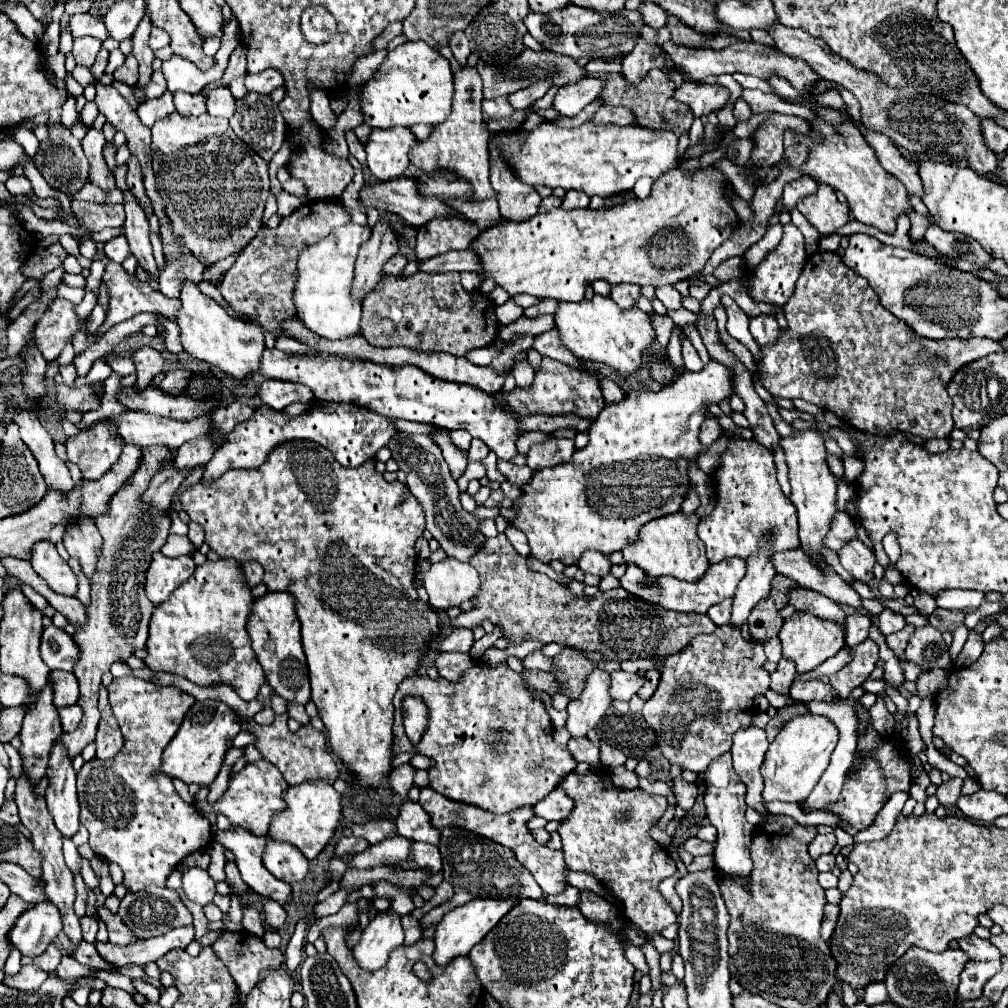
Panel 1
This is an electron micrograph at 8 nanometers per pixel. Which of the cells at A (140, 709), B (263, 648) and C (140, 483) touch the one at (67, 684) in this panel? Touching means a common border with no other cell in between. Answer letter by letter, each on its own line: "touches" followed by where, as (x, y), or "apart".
A: apart
B: apart
C: touches (77, 684)

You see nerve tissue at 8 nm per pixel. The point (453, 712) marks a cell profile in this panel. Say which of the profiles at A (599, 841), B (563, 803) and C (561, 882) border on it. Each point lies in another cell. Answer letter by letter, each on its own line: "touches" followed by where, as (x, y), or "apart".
A: touches (565, 777)
B: touches (544, 796)
C: touches (475, 805)

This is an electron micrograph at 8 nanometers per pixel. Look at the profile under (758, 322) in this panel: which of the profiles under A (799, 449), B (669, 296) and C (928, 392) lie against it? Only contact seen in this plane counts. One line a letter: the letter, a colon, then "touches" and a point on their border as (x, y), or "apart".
A: apart
B: apart
C: touches (773, 343)

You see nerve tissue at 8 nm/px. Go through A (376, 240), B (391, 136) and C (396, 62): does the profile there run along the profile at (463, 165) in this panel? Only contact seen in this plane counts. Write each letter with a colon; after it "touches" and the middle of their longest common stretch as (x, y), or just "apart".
A: apart
B: touches (408, 154)
C: touches (451, 102)

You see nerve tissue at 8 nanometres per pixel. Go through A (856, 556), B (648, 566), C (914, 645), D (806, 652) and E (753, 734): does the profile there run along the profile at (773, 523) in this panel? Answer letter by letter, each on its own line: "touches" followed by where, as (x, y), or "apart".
A: apart
B: touches (702, 542)
C: apart
D: apart
E: apart

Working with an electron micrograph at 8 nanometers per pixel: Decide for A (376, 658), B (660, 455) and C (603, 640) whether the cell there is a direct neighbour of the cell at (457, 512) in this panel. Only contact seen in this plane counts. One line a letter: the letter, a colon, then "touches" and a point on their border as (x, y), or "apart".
A: touches (418, 503)
B: apart
C: touches (477, 549)

